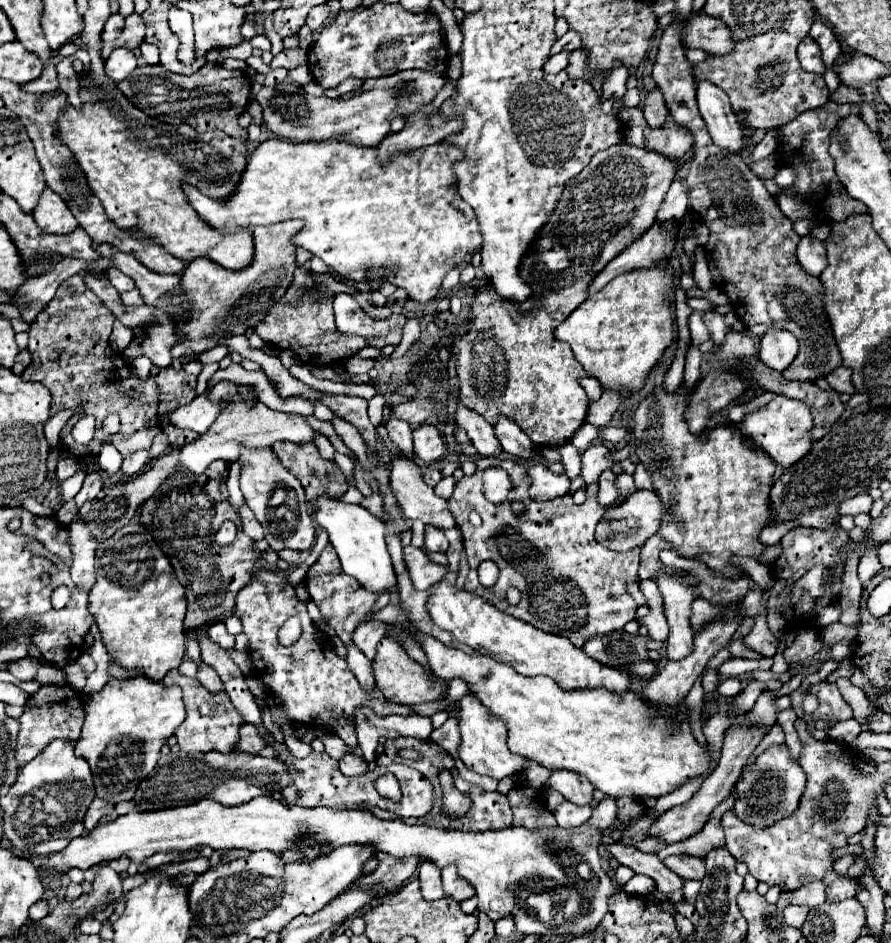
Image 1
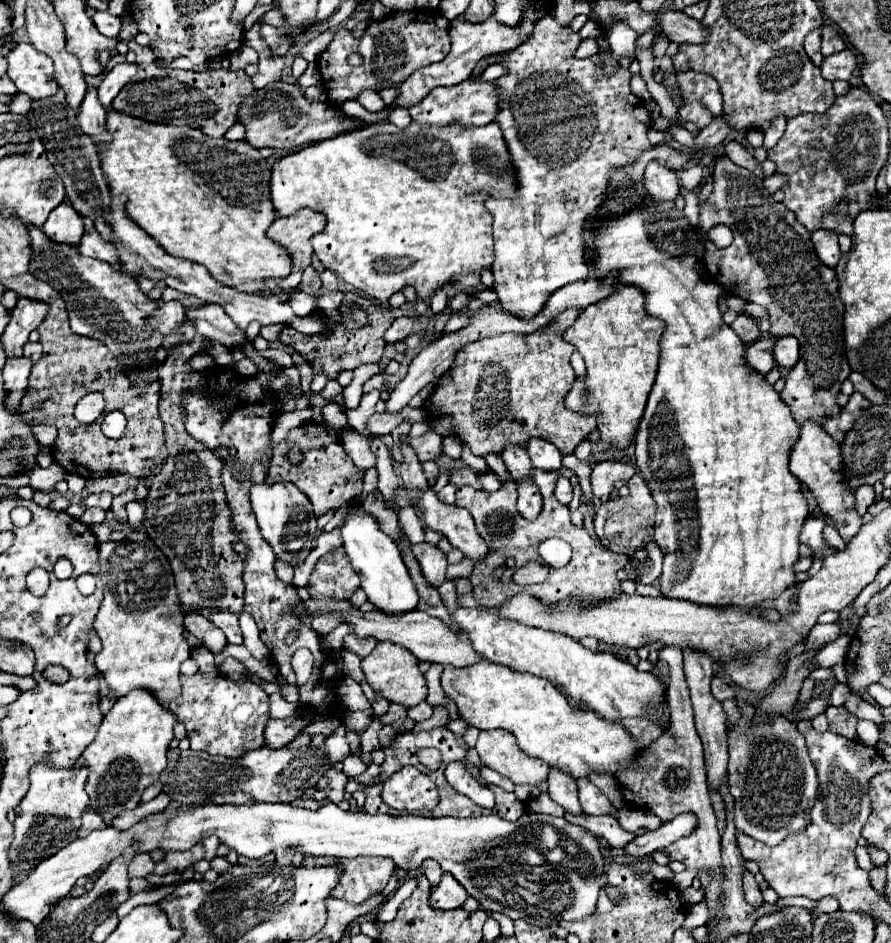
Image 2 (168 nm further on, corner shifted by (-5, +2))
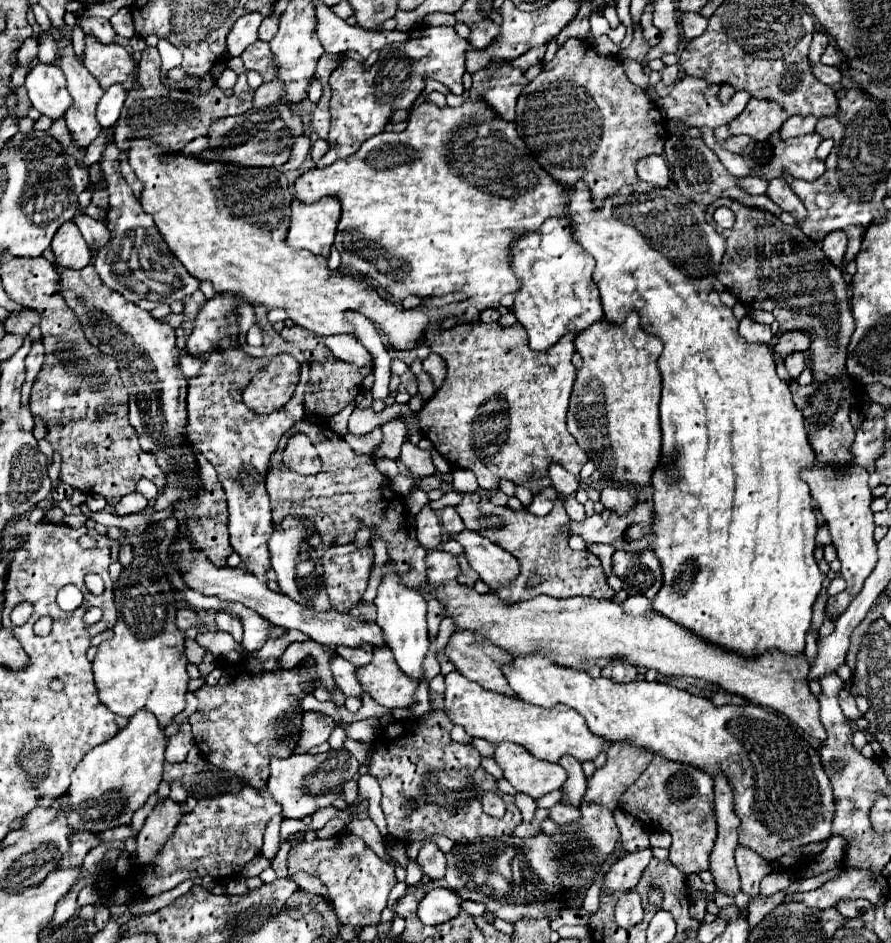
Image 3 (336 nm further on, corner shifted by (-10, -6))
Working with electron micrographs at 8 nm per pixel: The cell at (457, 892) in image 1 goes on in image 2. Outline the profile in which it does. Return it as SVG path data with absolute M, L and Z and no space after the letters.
M444 873L440 883L430 889L430 907L442 909L442 911L458 909L458 907L462 907L466 897L468 895L462 889L462 885L458 885L458 881L454 881L454 877L450 877L450 873Z

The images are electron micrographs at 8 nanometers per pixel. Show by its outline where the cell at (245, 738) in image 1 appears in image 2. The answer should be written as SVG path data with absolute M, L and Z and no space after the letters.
M300 717L270 719L266 725L266 745L270 749L282 749L288 743L292 743L306 727L308 727L308 721Z

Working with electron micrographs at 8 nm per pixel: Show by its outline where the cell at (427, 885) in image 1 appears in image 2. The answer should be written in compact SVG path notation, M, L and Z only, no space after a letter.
M426 859L426 861L422 863L422 871L424 871L424 875L428 877L428 881L430 881L432 887L438 885L438 879L442 877L442 869L440 869L438 861L434 861L434 859Z

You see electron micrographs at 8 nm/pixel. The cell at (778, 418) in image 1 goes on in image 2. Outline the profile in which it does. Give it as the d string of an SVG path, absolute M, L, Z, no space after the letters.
M806 421L800 427L800 439L796 441L792 455L790 455L790 471L810 489L816 505L828 517L832 517L834 527L838 529L844 543L848 543L862 527L862 517L854 509L854 491L846 489L844 475L842 475L842 451L840 443L836 443L820 425L814 421Z

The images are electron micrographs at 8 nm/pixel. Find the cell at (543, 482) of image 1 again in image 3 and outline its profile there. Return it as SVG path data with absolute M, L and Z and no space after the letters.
M571 495L571 497L565 499L565 511L567 511L567 515L571 517L571 521L583 521L583 519L585 519L583 505L575 499L575 495Z

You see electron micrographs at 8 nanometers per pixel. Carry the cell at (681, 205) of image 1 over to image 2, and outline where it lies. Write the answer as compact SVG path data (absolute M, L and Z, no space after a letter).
M650 161L646 167L650 167L650 169L644 175L644 187L656 201L676 199L680 195L676 171L668 169L666 165L662 165L658 161Z

